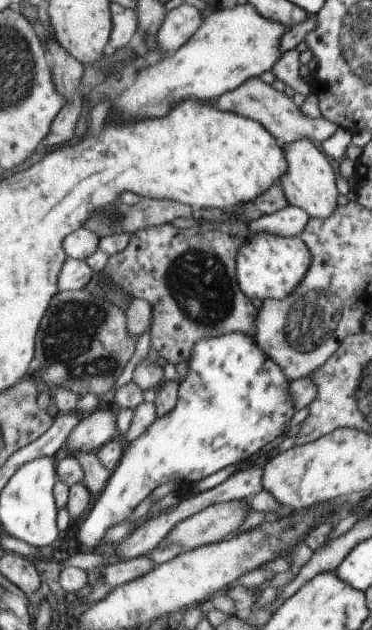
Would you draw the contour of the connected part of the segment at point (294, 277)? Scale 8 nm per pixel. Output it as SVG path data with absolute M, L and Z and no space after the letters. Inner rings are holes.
M256 234L240 249L236 261L236 277L247 298L260 303L265 300L285 300L295 293L294 290L312 265L311 259L310 250L300 236L287 238Z

